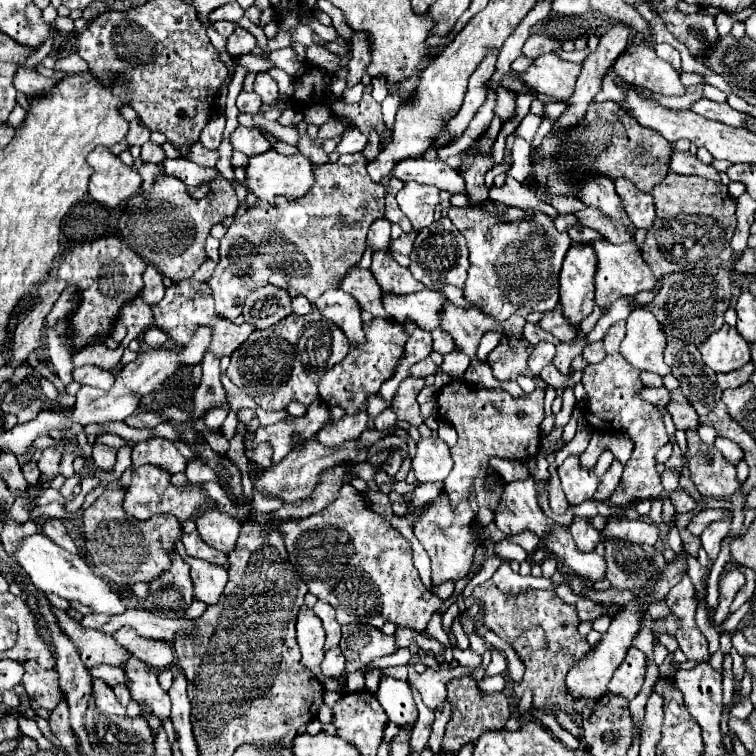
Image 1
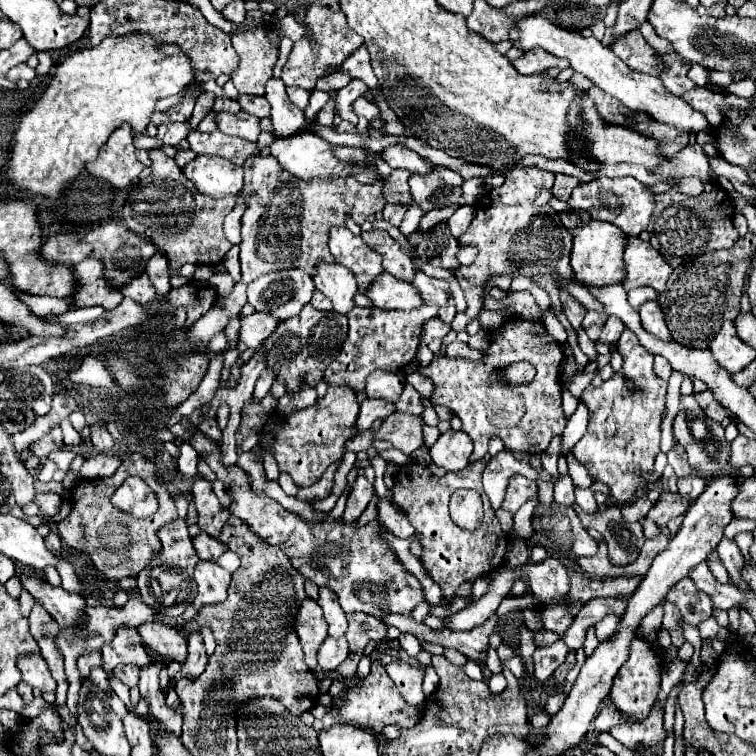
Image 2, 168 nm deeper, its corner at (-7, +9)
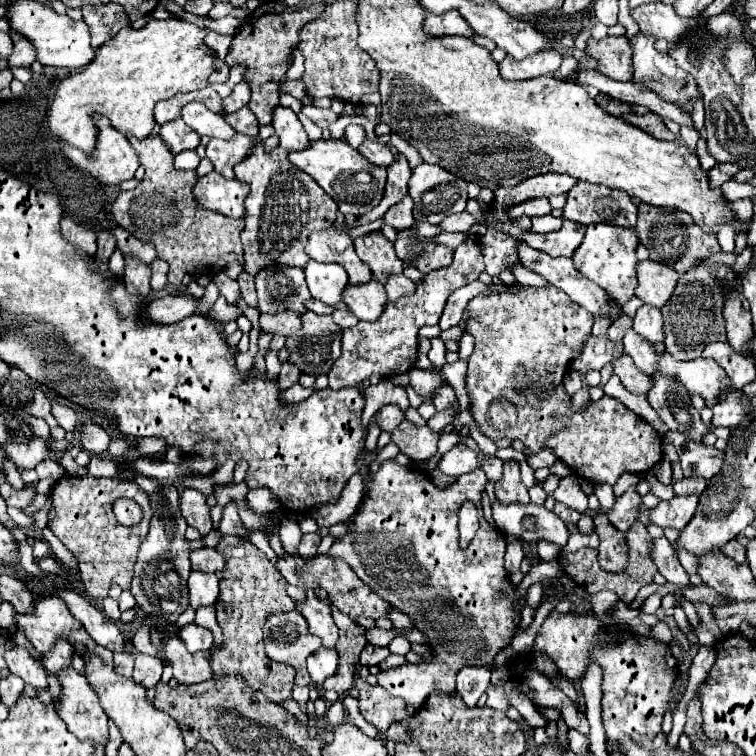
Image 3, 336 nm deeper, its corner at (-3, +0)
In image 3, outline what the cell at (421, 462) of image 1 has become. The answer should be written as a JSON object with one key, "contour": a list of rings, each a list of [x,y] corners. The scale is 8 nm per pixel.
{"contour":[[[457,444],[453,446],[449,452],[445,452],[437,464],[437,468],[451,476],[451,478],[459,478],[461,474],[467,474],[471,470],[475,470],[479,466],[479,460],[477,460],[477,454],[465,446],[465,444]]]}

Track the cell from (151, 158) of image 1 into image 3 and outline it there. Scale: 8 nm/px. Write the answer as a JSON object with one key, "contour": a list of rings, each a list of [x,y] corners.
{"contour":[[[173,120],[161,126],[159,136],[163,136],[163,142],[171,148],[173,154],[179,154],[183,150],[195,150],[199,146],[199,134],[191,132],[183,120]]]}

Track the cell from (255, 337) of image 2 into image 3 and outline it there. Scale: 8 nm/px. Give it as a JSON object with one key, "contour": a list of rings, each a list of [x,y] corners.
{"contour":[[[285,310],[279,314],[263,314],[259,318],[261,334],[271,334],[271,336],[293,336],[301,328],[301,318],[293,310]]]}

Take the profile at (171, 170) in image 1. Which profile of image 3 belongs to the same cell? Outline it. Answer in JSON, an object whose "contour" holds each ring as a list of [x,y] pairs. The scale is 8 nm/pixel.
{"contour":[[[211,170],[205,176],[199,176],[193,196],[195,200],[207,208],[215,210],[219,214],[231,216],[231,218],[243,218],[243,200],[249,194],[249,186],[239,182],[237,178],[229,180],[225,176],[219,176],[219,172]]]}

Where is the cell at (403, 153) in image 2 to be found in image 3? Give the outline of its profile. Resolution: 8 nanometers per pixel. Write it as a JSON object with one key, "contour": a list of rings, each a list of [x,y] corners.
{"contour":[[[367,138],[361,146],[359,146],[359,152],[371,160],[371,164],[377,164],[377,166],[385,166],[389,168],[393,162],[395,162],[395,154],[389,150],[389,146],[377,142],[377,140],[371,140]]]}

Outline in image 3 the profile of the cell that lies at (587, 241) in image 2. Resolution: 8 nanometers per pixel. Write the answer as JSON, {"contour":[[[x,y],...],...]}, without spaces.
{"contour":[[[591,224],[587,226],[581,246],[575,250],[573,264],[583,276],[587,276],[591,282],[595,282],[603,290],[607,290],[619,304],[625,304],[633,296],[633,290],[637,286],[637,274],[635,274],[637,244],[639,244],[639,238],[635,228]]]}

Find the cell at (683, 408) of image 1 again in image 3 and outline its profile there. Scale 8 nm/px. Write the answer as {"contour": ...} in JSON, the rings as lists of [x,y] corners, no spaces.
{"contour":[[[735,392],[725,402],[715,406],[713,418],[711,418],[711,426],[713,428],[719,428],[719,426],[733,428],[733,426],[743,422],[743,416],[745,416],[745,408],[739,404],[739,394]]]}

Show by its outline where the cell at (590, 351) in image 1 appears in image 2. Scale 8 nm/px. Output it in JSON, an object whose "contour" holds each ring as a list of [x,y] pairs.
{"contour":[[[609,317],[609,319],[607,319],[607,323],[605,323],[605,327],[603,327],[603,333],[601,333],[599,341],[607,343],[607,345],[613,345],[613,343],[617,343],[617,341],[619,341],[619,337],[621,337],[623,329],[625,329],[625,325],[623,325],[623,321],[621,321],[621,319]]]}

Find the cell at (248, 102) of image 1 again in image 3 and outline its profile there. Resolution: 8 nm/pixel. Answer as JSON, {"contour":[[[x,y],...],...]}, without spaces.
{"contour":[[[245,106],[233,114],[227,114],[225,120],[241,134],[247,134],[247,136],[257,136],[259,134],[259,122],[255,120],[255,114]]]}

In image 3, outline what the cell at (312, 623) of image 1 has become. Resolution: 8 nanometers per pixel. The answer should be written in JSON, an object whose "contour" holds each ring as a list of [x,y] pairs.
{"contour":[[[299,610],[273,614],[265,624],[263,642],[269,658],[285,662],[297,670],[297,686],[307,686],[311,682],[305,660],[311,652],[321,648],[321,640],[317,636],[311,636],[307,622],[303,620],[303,614],[299,614]]]}

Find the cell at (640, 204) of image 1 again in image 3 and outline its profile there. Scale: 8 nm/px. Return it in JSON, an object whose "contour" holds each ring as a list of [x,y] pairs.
{"contour":[[[577,182],[567,194],[565,218],[579,224],[611,224],[623,228],[635,228],[637,206],[627,192],[607,186],[595,186],[591,182]]]}

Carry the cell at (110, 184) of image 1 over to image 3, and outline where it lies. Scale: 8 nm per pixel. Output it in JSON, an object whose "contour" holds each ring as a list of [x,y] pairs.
{"contour":[[[95,116],[95,122],[97,122],[97,128],[99,128],[99,140],[97,140],[97,150],[95,150],[93,154],[83,154],[81,150],[71,148],[71,146],[61,146],[61,148],[63,148],[63,152],[67,152],[67,158],[69,158],[79,170],[91,174],[93,178],[97,178],[97,180],[103,182],[103,184],[119,186],[123,180],[131,180],[131,178],[135,176],[135,170],[139,168],[137,154],[135,154],[135,150],[131,148],[127,136],[123,136],[121,132],[117,132],[105,116]]]}

